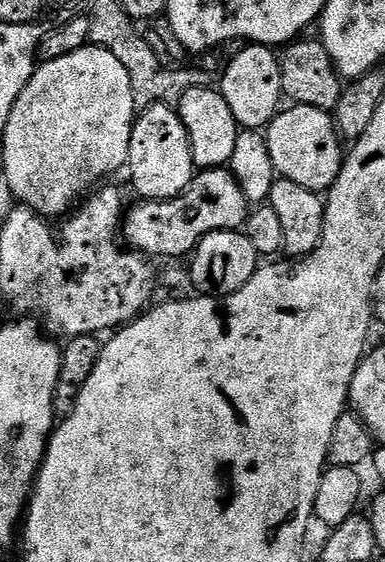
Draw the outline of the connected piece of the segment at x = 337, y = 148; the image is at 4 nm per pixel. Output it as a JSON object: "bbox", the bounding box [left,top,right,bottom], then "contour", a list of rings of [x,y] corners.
{"bbox":[264,105,347,192],"contour":[[[300,105],[290,108],[290,111],[285,109],[277,114],[264,132],[271,161],[280,178],[295,181],[295,185],[303,185],[303,189],[328,192],[347,162],[347,151],[346,148],[341,148],[343,140],[337,124],[332,114],[323,109]]]}

